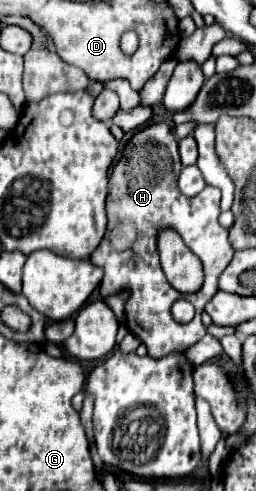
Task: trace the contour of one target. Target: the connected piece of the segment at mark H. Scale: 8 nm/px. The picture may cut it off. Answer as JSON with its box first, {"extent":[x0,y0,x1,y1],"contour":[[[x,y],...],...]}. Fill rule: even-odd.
{"extent":[91,123,233,357],"contour":[[[151,123],[145,129],[137,131],[131,137],[131,147],[127,145],[123,149],[121,159],[111,167],[109,173],[109,193],[107,193],[107,233],[113,229],[113,225],[121,219],[133,219],[137,225],[137,241],[129,251],[113,251],[109,247],[109,241],[103,239],[99,243],[99,249],[91,253],[91,261],[99,265],[105,271],[105,277],[101,281],[99,293],[101,297],[111,297],[119,291],[129,291],[129,299],[125,303],[125,317],[129,333],[139,337],[147,353],[151,357],[163,357],[167,353],[175,353],[175,349],[187,349],[189,345],[203,339],[207,333],[201,323],[201,313],[205,303],[217,293],[219,289],[219,273],[229,265],[233,257],[233,249],[227,241],[227,229],[219,225],[219,199],[221,191],[218,188],[206,186],[195,197],[185,197],[177,187],[181,161],[177,151],[177,139],[167,123]],[[161,225],[175,227],[183,239],[185,245],[201,259],[205,269],[205,283],[199,293],[183,295],[171,285],[167,285],[167,279],[163,277],[163,269],[159,265],[159,253],[157,253],[157,231]],[[177,299],[187,299],[195,307],[195,317],[189,323],[177,323],[171,315],[171,305]]]}

